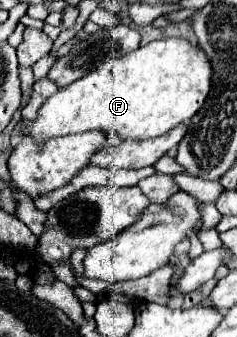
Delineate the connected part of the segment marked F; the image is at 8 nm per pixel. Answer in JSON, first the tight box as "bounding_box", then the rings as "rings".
{"bounding_box":[23,37,211,145],"rings":[[[177,37],[161,39],[145,47],[139,47],[133,53],[109,59],[97,71],[91,71],[89,75],[77,79],[67,87],[61,87],[39,107],[37,119],[23,129],[23,135],[29,135],[37,145],[43,145],[47,139],[53,137],[65,137],[85,131],[103,131],[109,139],[117,137],[119,141],[127,139],[143,141],[165,135],[179,123],[187,123],[205,103],[209,89],[211,89],[211,63],[203,55],[203,51],[197,45],[187,43],[185,39]]]}

